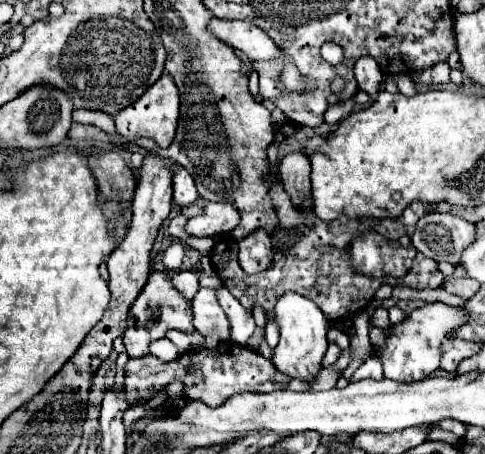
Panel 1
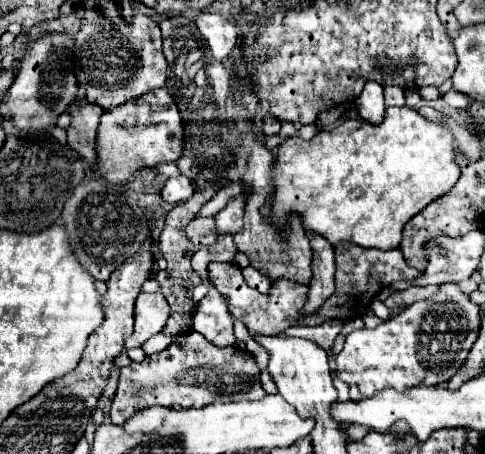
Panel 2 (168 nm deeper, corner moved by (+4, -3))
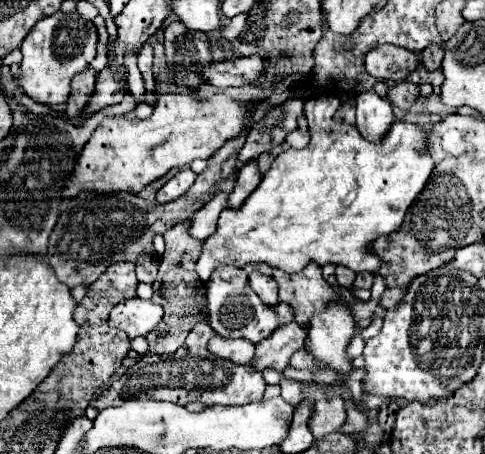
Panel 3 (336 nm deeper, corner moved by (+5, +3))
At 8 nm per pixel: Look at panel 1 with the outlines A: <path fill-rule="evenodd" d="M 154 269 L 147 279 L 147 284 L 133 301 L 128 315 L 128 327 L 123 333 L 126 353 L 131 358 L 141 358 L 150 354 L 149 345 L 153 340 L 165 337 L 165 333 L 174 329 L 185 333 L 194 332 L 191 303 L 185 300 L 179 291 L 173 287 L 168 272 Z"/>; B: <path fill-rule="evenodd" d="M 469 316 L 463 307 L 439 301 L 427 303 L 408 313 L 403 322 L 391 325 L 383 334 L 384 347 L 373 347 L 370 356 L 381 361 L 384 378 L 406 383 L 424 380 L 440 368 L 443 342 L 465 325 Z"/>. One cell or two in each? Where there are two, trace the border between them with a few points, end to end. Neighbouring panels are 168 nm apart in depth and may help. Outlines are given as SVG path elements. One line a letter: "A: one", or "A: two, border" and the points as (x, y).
A: one
B: one

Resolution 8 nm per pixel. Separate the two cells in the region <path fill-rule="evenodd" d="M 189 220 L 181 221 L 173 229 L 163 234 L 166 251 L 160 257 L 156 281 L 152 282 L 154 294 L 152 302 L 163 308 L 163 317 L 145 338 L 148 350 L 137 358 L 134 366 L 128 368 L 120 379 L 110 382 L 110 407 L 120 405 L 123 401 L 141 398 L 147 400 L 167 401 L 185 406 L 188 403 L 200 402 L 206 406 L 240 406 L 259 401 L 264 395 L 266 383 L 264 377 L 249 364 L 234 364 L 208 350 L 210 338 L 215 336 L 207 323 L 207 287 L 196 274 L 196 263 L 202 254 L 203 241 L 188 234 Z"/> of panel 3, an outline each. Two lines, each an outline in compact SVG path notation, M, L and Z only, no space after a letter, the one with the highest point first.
M189 220L181 221L163 234L166 251L160 257L156 281L152 282L152 302L163 308L163 317L145 338L148 354L164 355L175 353L187 341L189 333L198 323L207 321L207 287L196 274L196 263L202 254L203 241L188 234Z
M202 321L192 328L187 341L175 353L139 356L134 366L108 385L110 407L136 398L167 401L180 406L196 401L206 406L240 406L262 399L266 389L264 377L249 364L234 364L211 353L208 343L213 336L215 333L207 321Z

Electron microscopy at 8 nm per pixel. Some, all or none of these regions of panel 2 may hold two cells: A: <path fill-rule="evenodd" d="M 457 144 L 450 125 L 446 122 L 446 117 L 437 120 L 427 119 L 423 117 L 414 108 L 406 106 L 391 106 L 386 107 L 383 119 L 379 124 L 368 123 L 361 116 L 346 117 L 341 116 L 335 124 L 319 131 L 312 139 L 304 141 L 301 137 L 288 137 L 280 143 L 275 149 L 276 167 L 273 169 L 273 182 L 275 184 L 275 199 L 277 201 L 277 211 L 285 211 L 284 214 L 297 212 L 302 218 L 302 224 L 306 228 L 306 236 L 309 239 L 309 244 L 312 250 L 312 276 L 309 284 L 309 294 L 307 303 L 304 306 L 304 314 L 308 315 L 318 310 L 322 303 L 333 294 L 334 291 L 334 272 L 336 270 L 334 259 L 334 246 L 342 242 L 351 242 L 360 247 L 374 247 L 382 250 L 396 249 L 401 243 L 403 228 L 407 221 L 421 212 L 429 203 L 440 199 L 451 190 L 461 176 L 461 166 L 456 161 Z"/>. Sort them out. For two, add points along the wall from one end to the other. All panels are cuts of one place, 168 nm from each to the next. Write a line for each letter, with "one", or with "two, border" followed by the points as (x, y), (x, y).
A: two, border (307, 229), (322, 235), (333, 246)

